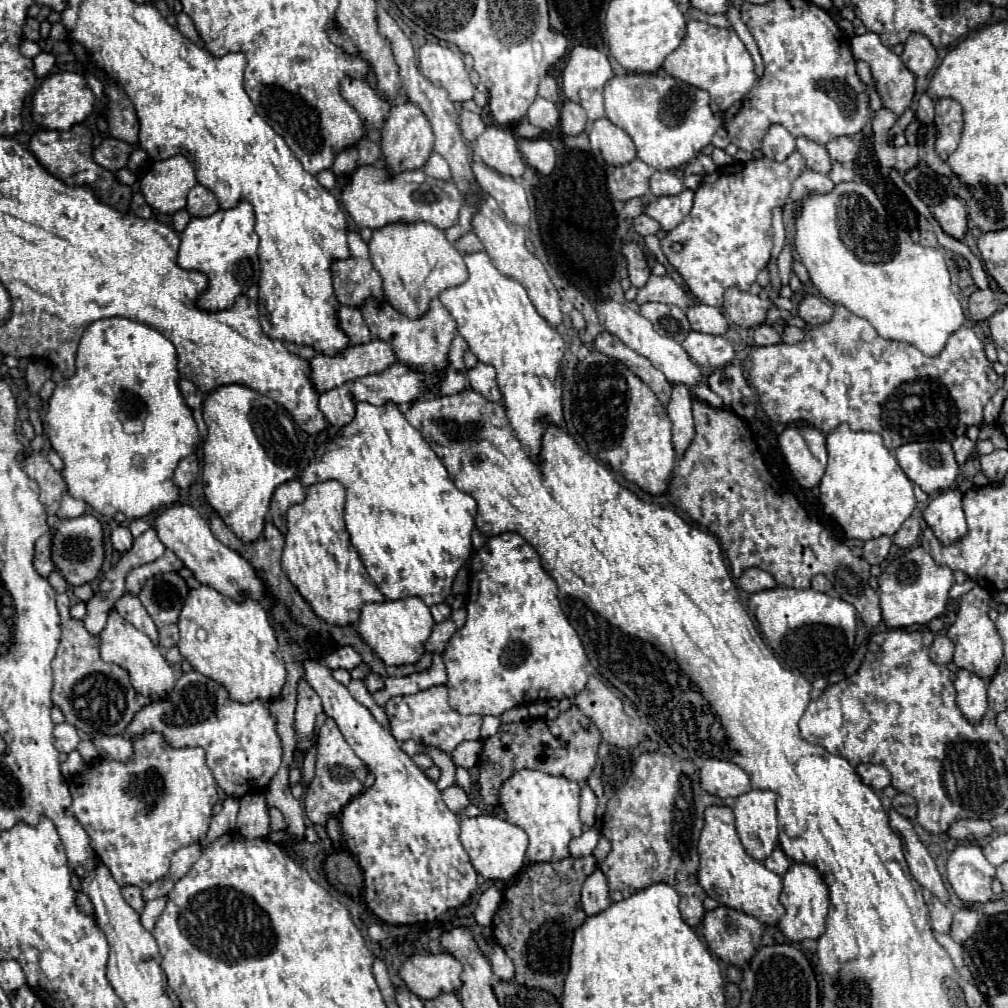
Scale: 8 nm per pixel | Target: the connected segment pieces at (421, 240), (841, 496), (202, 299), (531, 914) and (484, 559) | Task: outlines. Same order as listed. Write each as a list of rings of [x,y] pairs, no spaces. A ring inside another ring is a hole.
[[[389,224],[373,232],[369,242],[373,268],[383,278],[385,300],[407,318],[421,318],[429,310],[429,302],[445,288],[459,286],[467,280],[467,266],[459,250],[445,238],[443,230],[427,224]]]
[[[841,424],[827,436],[827,452],[827,468],[819,484],[823,512],[839,522],[847,538],[867,542],[879,536],[893,536],[913,514],[917,500],[911,480],[885,448],[883,438],[875,432],[855,432]]]
[[[241,200],[231,210],[217,210],[207,218],[193,218],[187,228],[181,232],[181,246],[177,264],[183,270],[197,270],[207,274],[207,290],[199,296],[197,306],[207,312],[219,312],[233,306],[239,294],[247,294],[247,290],[259,280],[259,258],[257,246],[259,236],[253,230],[255,212],[253,206]]]
[[[595,856],[563,858],[559,862],[541,862],[529,866],[503,894],[503,902],[493,916],[493,938],[507,952],[515,966],[515,982],[547,990],[553,996],[563,994],[563,982],[569,972],[569,952],[575,928],[585,922],[581,908],[581,884],[597,870]]]
[[[519,534],[493,536],[475,554],[471,570],[479,582],[477,596],[466,605],[465,626],[451,636],[443,652],[451,708],[459,714],[501,716],[505,710],[533,700],[563,700],[579,694],[589,678],[587,656],[575,628],[565,618],[555,580],[543,570],[537,550]]]

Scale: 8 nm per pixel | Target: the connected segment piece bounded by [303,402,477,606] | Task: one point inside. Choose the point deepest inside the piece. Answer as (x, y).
(412, 528)

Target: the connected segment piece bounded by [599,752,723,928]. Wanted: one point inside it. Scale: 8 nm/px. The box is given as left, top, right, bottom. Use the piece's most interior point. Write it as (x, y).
(653, 823)

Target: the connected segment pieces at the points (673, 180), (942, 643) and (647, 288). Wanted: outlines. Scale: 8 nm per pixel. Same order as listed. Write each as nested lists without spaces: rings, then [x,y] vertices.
[[[655,172],[649,182],[649,192],[653,196],[675,196],[683,192],[683,182],[673,172]]]
[[[939,634],[935,638],[935,642],[931,644],[931,648],[929,648],[929,656],[937,664],[949,664],[951,658],[953,658],[953,642],[951,642],[951,638],[945,636],[945,634]]]
[[[651,276],[649,282],[643,288],[639,288],[635,302],[637,304],[643,304],[643,302],[675,304],[681,310],[687,310],[691,306],[691,298],[685,294],[685,290],[667,276]]]

